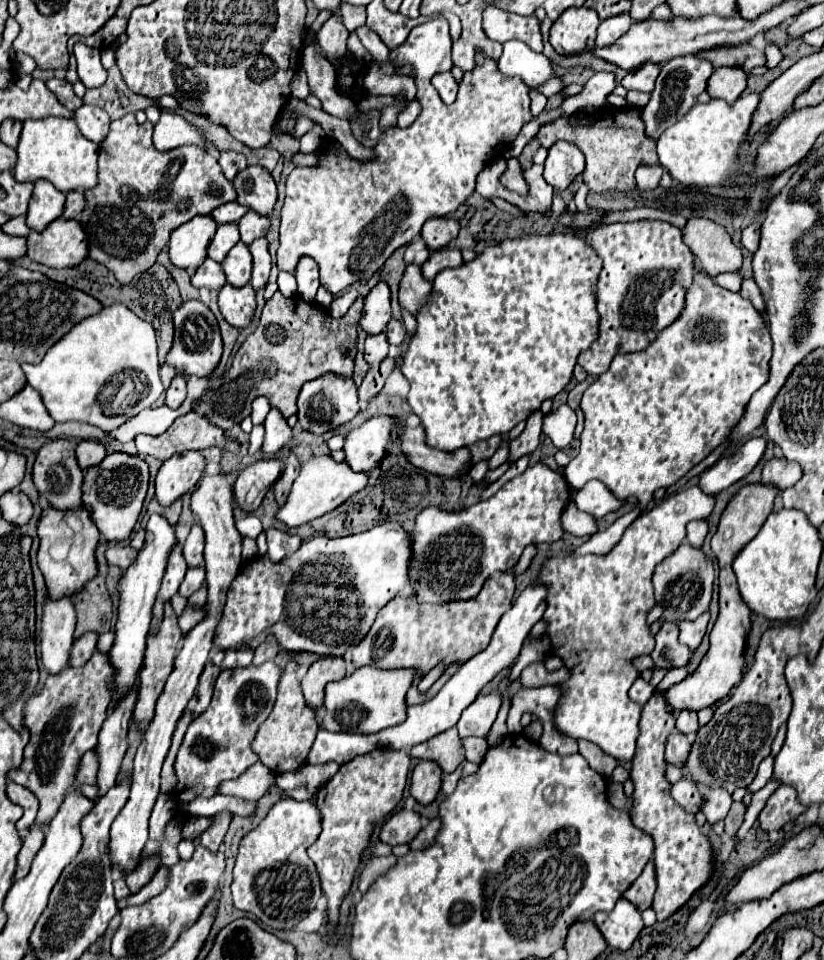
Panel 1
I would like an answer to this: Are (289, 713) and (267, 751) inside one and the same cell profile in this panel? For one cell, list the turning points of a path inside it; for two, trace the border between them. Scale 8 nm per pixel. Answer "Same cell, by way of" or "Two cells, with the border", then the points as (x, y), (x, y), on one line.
Same cell, by way of (281, 733)

